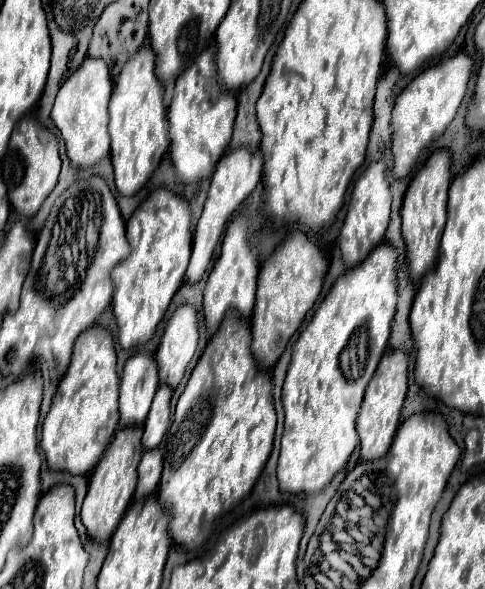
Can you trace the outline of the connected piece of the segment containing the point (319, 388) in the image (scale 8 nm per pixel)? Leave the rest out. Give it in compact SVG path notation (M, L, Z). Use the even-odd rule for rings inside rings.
M380 244L376 246L366 262L358 264L344 276L336 280L332 286L330 294L322 300L318 310L314 312L310 324L300 332L300 338L294 344L292 350L292 362L288 366L284 390L282 390L282 404L286 412L284 420L284 436L282 436L282 448L280 448L280 458L278 458L278 482L282 492L292 492L292 494L318 494L322 492L330 480L340 472L354 448L358 446L358 434L354 434L354 418L360 410L364 390L368 386L368 380L372 378L386 346L388 346L388 336L390 336L390 324L392 324L392 310L396 310L396 300L398 300L398 284L396 284L396 252L394 246L390 244ZM364 322L370 322L370 362L366 366L366 372L362 378L350 382L344 378L340 370L338 356L342 348L348 344L350 334L354 332L356 326L362 326Z

